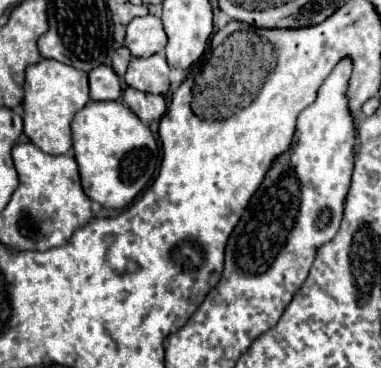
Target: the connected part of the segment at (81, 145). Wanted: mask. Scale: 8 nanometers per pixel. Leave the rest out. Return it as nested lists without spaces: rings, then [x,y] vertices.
[[[89,101],[73,119],[73,155],[91,201],[109,209],[127,207],[153,179],[159,147],[151,129],[121,101]]]

